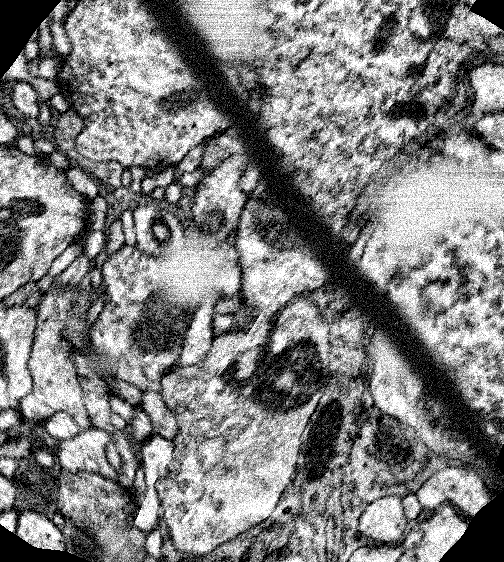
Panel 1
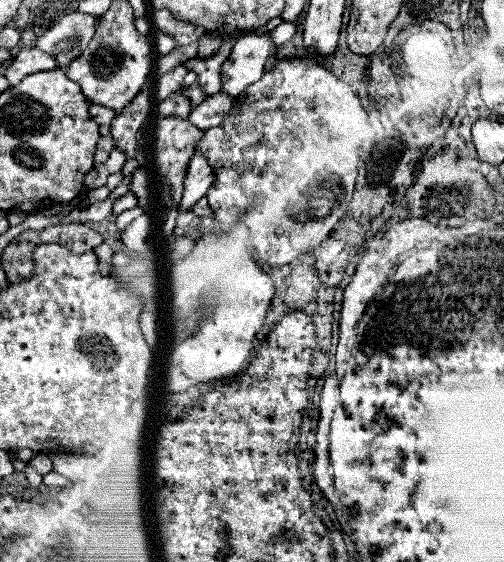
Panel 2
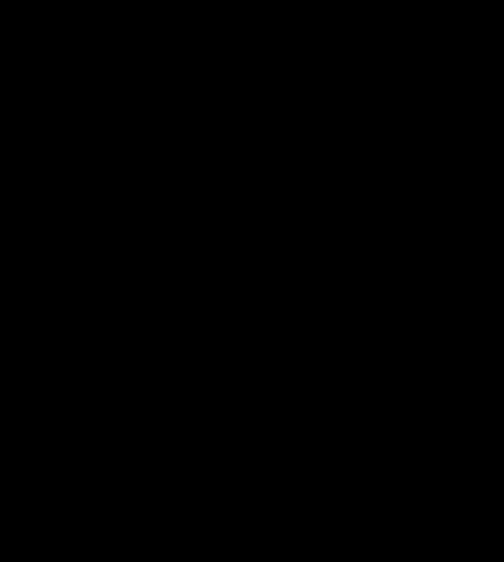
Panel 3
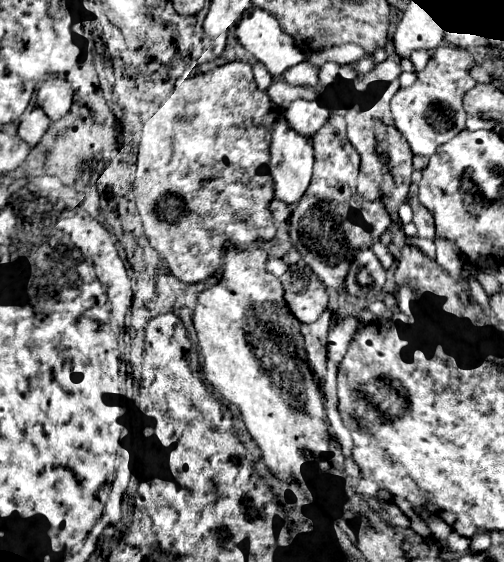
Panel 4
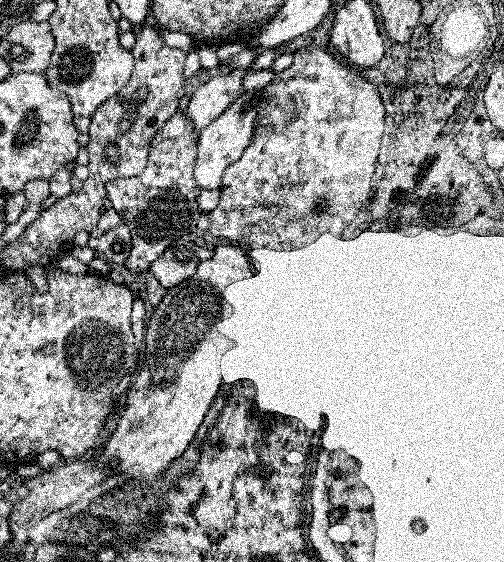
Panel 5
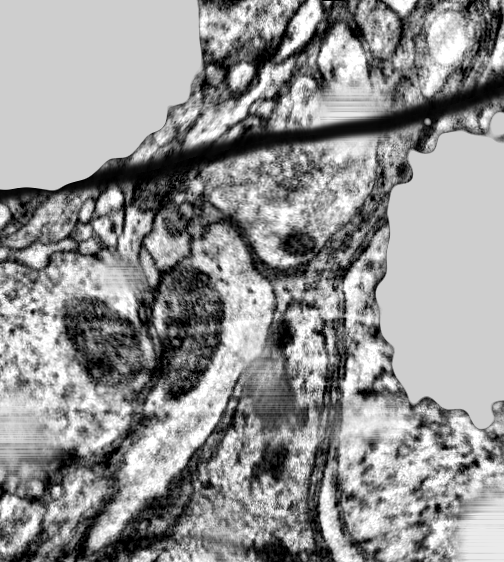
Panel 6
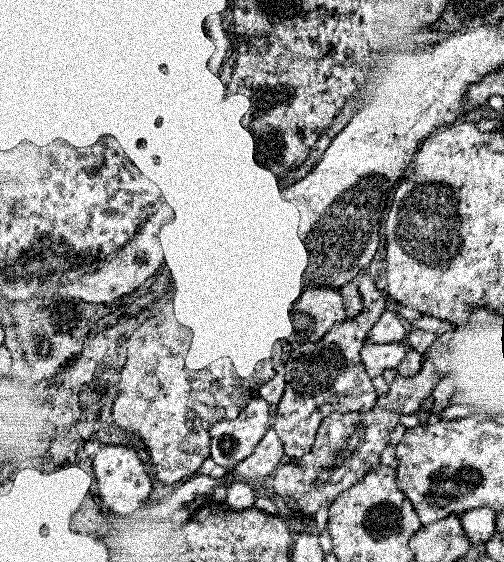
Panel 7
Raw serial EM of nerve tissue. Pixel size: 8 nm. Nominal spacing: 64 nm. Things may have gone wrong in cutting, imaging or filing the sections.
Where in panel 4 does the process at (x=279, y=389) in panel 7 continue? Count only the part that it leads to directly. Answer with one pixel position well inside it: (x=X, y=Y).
(x=281, y=212)

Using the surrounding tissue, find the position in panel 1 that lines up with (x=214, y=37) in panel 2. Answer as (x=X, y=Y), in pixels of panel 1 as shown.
(x=125, y=476)

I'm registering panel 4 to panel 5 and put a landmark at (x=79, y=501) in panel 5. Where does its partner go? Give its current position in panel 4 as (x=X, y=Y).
(x=347, y=537)

